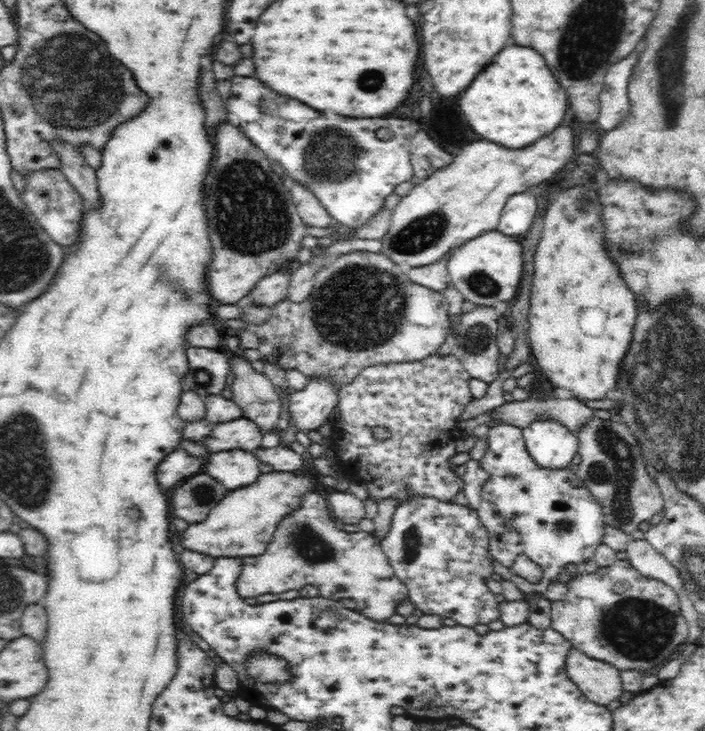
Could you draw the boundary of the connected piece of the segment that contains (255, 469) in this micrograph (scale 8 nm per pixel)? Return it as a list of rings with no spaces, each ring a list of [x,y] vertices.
[[[228,450],[212,454],[206,473],[228,490],[245,487],[258,480],[260,463],[254,452],[245,450]]]

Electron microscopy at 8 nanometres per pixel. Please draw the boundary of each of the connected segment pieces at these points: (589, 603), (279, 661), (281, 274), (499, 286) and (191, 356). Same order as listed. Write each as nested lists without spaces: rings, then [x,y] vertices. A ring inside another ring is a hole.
[[[618,560],[616,564],[612,564],[610,567],[599,567],[594,574],[583,574],[574,577],[566,583],[568,587],[568,594],[562,601],[552,601],[551,619],[552,624],[549,628],[556,630],[560,635],[564,636],[564,639],[570,641],[574,648],[581,650],[584,654],[602,659],[604,662],[610,663],[618,670],[632,669],[632,670],[648,670],[656,664],[662,664],[664,660],[668,660],[672,656],[672,652],[680,646],[680,644],[686,642],[686,636],[688,636],[688,624],[684,616],[680,613],[680,603],[678,602],[678,594],[674,590],[667,586],[666,583],[660,580],[653,580],[639,574],[628,560]]]
[[[269,652],[250,654],[246,668],[254,679],[261,683],[283,683],[289,681],[289,664],[284,659]]]
[[[287,267],[278,269],[259,280],[245,300],[265,307],[274,306],[277,302],[287,298],[292,275],[293,273],[290,273]]]
[[[492,230],[481,232],[476,238],[452,249],[447,260],[447,274],[468,305],[491,307],[498,302],[513,301],[518,294],[525,266],[522,246],[512,236]]]
[[[186,348],[189,370],[184,375],[183,390],[195,392],[203,401],[227,388],[226,376],[231,363],[225,349]]]

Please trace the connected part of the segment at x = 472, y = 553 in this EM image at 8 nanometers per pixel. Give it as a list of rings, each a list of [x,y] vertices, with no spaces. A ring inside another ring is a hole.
[[[412,495],[398,503],[390,530],[381,540],[381,547],[395,576],[405,584],[409,599],[423,614],[453,618],[458,625],[473,628],[499,619],[501,599],[492,594],[487,580],[493,574],[493,556],[489,551],[490,535],[477,512],[469,506],[444,502],[430,496]]]

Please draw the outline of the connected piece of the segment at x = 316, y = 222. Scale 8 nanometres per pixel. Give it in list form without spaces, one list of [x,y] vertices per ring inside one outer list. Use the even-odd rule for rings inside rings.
[[[301,184],[292,186],[292,200],[298,208],[298,215],[307,227],[327,228],[333,224],[328,211],[319,203],[311,190]]]

